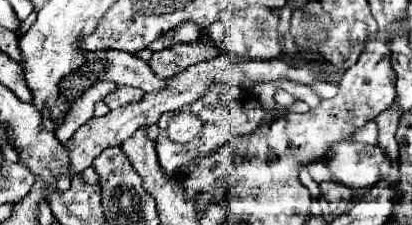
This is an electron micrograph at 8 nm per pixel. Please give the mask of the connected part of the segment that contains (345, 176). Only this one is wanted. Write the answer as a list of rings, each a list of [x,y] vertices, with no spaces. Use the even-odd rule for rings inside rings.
[[[341,141],[331,145],[333,181],[353,189],[377,185],[393,167],[393,159],[379,145]]]

